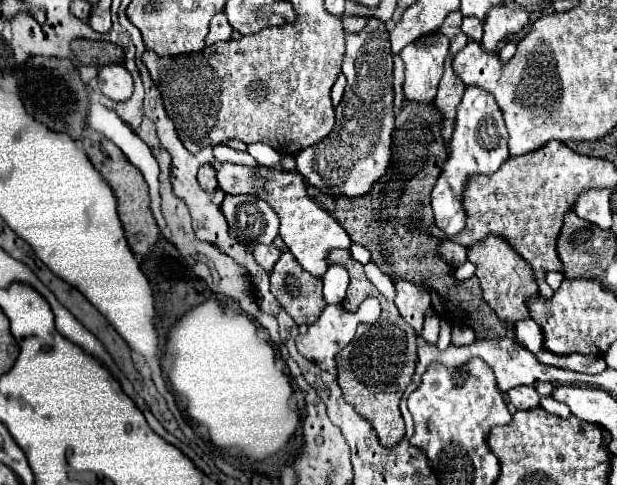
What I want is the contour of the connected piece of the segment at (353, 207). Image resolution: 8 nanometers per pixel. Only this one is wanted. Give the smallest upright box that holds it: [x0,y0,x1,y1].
[334,101,508,339]

